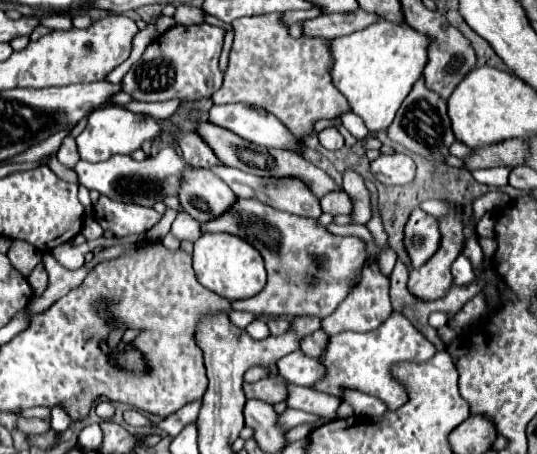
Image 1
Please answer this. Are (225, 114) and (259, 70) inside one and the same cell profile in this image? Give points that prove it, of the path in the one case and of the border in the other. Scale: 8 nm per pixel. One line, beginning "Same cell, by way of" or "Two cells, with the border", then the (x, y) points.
Two cells, with the border (214, 105), (243, 103), (249, 106), (264, 108), (267, 112), (275, 114), (285, 124), (286, 129), (290, 130), (290, 133), (302, 139)

